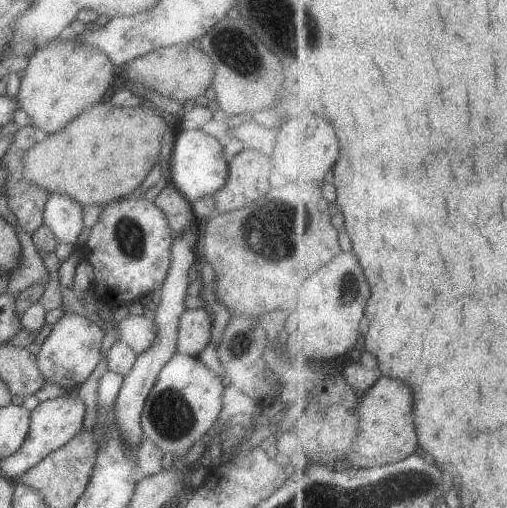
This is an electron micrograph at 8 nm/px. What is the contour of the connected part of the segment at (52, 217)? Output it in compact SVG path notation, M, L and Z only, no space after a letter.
M53 192L48 194L44 203L42 223L45 224L57 238L58 243L73 245L77 235L83 228L81 208L75 200Z

